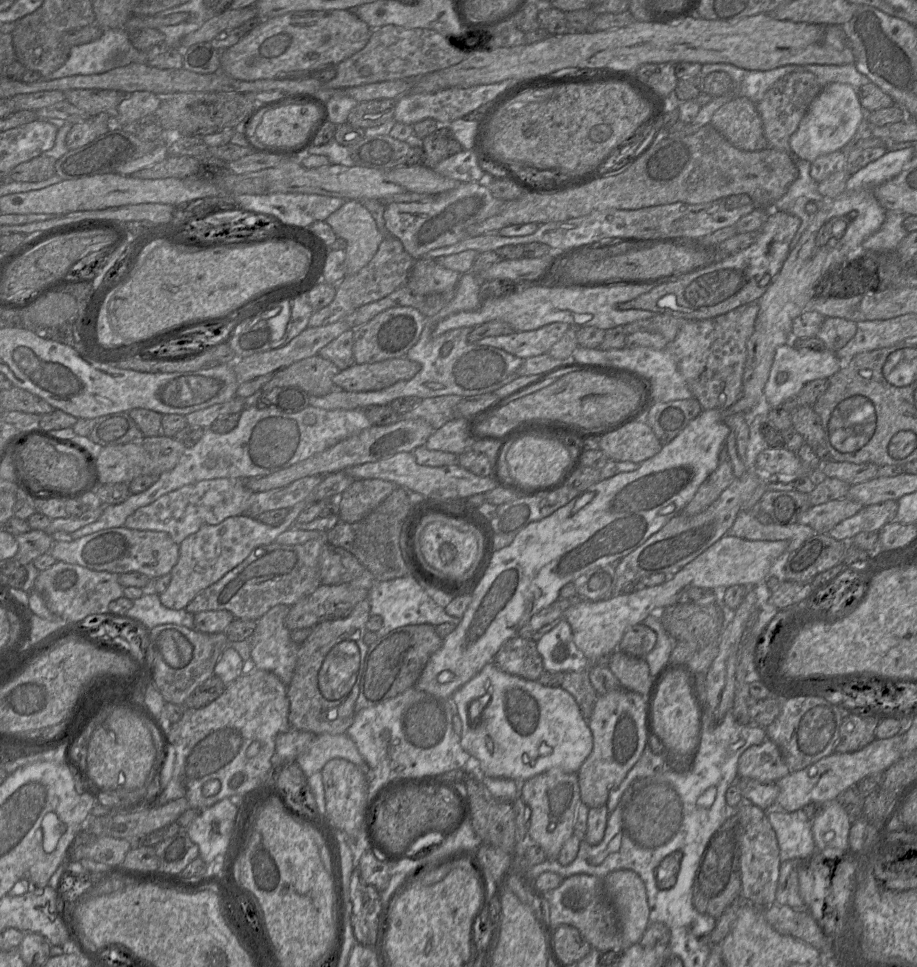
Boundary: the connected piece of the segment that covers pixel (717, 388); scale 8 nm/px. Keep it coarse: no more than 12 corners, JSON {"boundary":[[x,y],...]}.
{"boundary":[[750,302],[685,320],[667,347],[703,410],[742,396]]}

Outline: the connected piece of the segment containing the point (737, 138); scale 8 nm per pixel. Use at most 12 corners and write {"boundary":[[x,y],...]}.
{"boundary":[[736,96],[710,123],[738,149],[769,148],[756,103]]}

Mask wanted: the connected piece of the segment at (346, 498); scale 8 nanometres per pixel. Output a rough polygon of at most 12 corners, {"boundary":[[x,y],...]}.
{"boundary":[[360,479],[337,498],[340,521],[372,512],[396,485]]}

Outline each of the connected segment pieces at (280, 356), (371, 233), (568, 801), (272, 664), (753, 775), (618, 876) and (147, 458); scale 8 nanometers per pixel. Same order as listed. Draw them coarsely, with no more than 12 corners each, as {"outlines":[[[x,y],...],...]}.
{"outlines":[[[344,319],[307,327],[279,348],[237,358],[236,396],[251,396],[277,371],[318,355],[352,328]],[[359,200],[325,221],[346,241],[345,276],[374,257],[383,234]],[[577,773],[521,784],[529,842],[557,860],[581,804]],[[278,604],[256,620],[250,636],[257,669],[288,686],[300,644]],[[769,738],[738,759],[740,778],[775,783],[789,772]],[[632,870],[603,879],[624,949],[650,924],[645,884]],[[174,437],[105,446],[101,484],[173,469],[187,447]]]}

